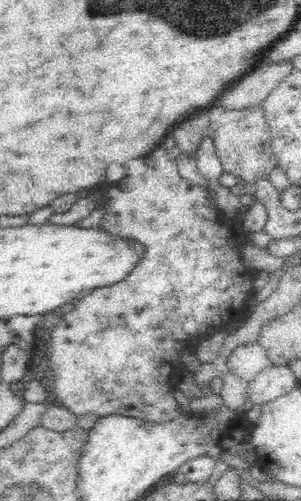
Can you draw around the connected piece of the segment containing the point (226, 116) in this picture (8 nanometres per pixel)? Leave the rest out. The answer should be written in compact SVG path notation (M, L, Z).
M260 105L244 110L224 111L210 124L207 137L214 141L223 172L239 176L245 184L254 184L258 178L269 178L270 172L278 167L269 127Z

